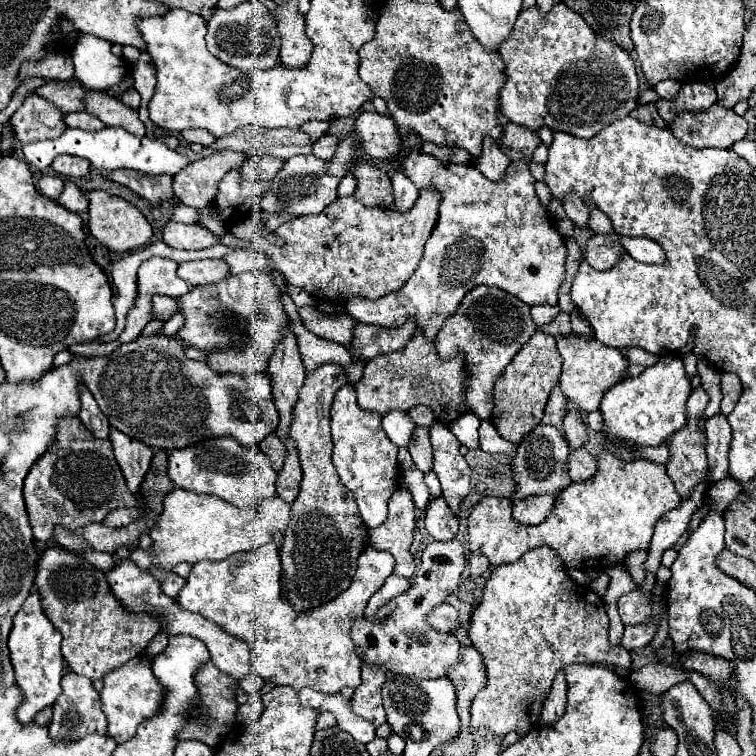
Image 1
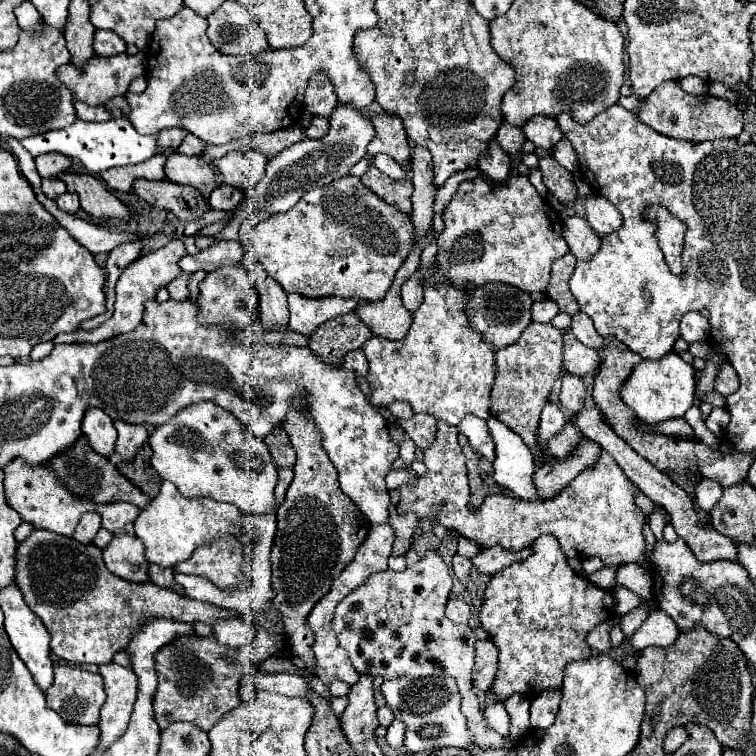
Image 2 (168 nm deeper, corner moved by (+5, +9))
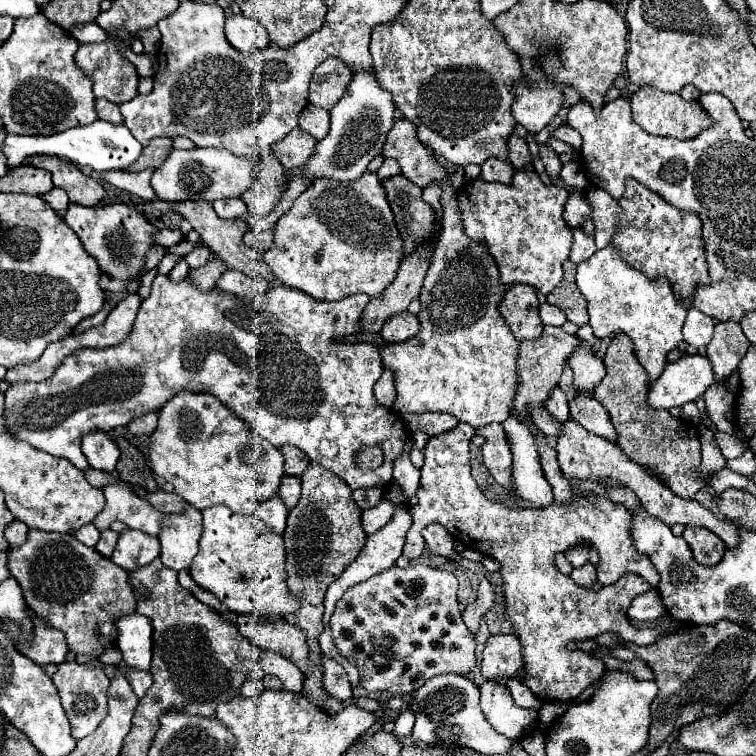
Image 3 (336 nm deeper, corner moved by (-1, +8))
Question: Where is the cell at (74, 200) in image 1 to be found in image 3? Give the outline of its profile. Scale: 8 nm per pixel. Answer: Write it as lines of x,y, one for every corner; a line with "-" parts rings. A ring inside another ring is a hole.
71,203
69,209
67,209
67,213
65,213
65,221
79,235
79,239
85,245
85,249
97,259
101,273
113,275
113,279
127,279
127,281
141,283
139,273
145,267
145,255
147,255
147,251
155,245
157,227
153,227
151,223
147,223
145,217
137,209
127,207
123,203
109,203
105,207
83,207
83,205
73,205

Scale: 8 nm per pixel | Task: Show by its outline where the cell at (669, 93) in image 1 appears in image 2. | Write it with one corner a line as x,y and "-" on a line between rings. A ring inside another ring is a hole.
663,82
657,86
649,96
645,106
639,110
637,118
657,130
659,134
689,140
689,142
705,142
705,140
723,140
723,138
737,138
743,132
743,114
741,110
715,96
691,96
681,90
677,82

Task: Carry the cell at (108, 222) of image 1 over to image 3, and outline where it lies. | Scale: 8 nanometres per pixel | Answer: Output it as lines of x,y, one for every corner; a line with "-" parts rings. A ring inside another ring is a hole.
33,155
33,157
27,157
23,163
49,171
53,175
53,185
65,189
71,203
77,203
83,207
95,207
105,197
105,189
101,187
101,183
85,175
75,163
67,159
51,157
51,155
41,155
41,157

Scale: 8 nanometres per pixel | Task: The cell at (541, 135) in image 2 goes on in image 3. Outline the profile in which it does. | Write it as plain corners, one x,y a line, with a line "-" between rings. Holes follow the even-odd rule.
561,125
557,131
551,133
551,137
557,137
557,139
569,143
569,145
575,147
575,149
581,147
581,135
579,135
573,127
569,127
569,125

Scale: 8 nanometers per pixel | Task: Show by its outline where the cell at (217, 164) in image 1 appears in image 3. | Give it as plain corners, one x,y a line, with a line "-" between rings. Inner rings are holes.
297,127
283,141
275,143
273,151
275,151
275,157
281,161
281,165
287,171
295,173
311,159
311,155
315,153
315,143
317,141
307,131

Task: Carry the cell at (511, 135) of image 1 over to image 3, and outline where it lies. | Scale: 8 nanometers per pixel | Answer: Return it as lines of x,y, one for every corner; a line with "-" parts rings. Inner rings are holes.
511,135
509,139
509,163
513,165
513,169
523,169
527,163
531,163
531,153
529,153
529,147
525,143
525,139
517,137
517,135

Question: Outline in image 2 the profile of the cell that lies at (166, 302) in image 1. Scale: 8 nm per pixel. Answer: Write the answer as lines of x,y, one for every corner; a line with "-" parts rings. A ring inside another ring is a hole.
181,274
179,278
175,278
175,280
167,286
169,298
171,298
171,300
187,300
187,296
189,296
187,282
189,282
189,274

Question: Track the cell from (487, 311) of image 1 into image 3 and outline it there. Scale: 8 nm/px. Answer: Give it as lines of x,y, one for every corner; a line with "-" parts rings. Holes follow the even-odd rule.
511,285
499,307
517,341
537,339
543,331
537,291
531,285

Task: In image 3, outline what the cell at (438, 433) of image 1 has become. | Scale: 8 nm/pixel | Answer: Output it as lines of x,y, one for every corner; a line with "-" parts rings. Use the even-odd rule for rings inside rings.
459,423
453,431
435,435
427,441
423,449
425,463
421,467
417,505
409,509
413,515
413,525
407,533
403,555
409,560
416,560
425,547
425,540
421,536
423,527
429,523
439,523
465,547
473,547
483,555
497,559
501,563
501,577
505,577
505,615
513,623
515,635
523,645
527,673
523,683
541,701
571,701
603,675
605,665
601,659
588,652
567,651
569,641
585,641
597,637
599,633
611,631
627,643
651,645
663,635
661,631
647,627
637,629
627,619
631,601
651,587
657,587
659,573
653,563
645,559
645,555
637,555
635,551
629,529
629,509
609,499
591,493
577,493
573,503
553,503
545,509
510,508
503,503
488,500
471,477
469,441
473,435
475,427
-
579,543
589,543
599,551
597,581
607,587
599,591
579,587
569,575
563,575
557,569
555,555

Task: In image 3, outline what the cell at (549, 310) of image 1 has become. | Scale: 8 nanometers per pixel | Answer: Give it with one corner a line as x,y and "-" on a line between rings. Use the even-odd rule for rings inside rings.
543,303
539,307
539,315
543,319
543,325
553,325
553,327
561,327
567,319
563,315
563,311
555,305
549,305
549,303

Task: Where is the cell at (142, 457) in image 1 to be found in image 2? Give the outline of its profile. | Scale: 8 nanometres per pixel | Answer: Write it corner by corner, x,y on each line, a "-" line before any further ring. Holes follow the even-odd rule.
121,420
115,422
115,428
119,432
119,438
115,442
115,454
119,456
119,460
129,462
131,458
135,458
137,450
149,440
149,432
145,430
145,426
133,426

